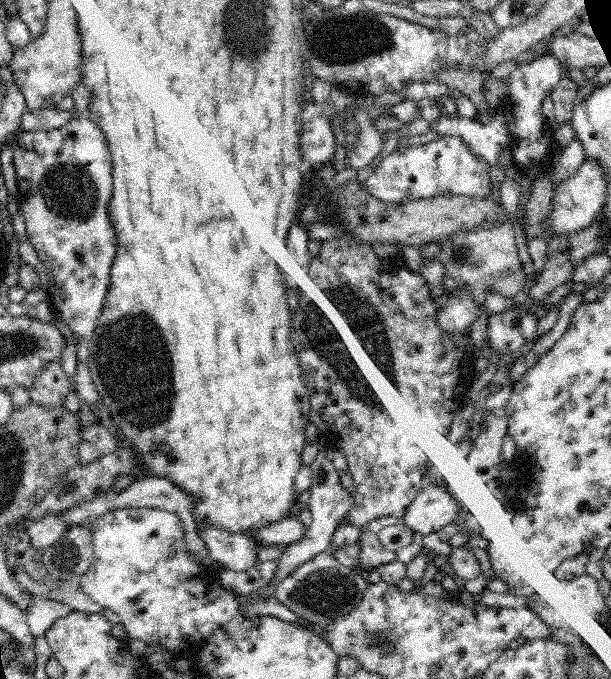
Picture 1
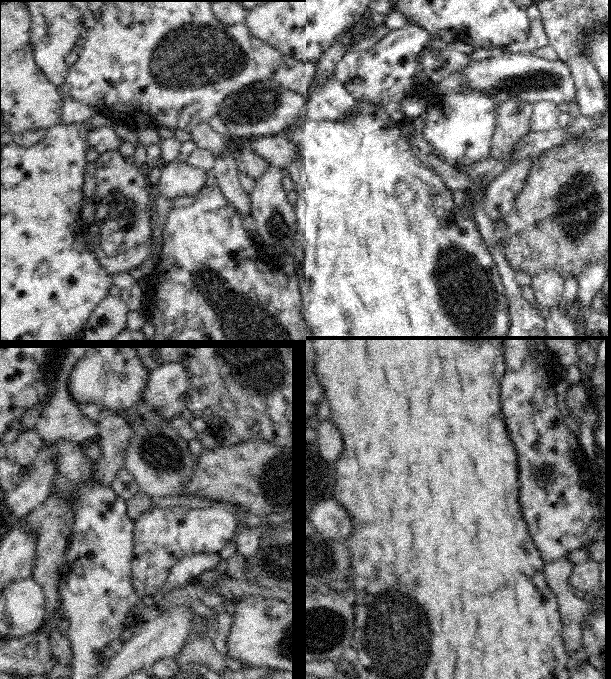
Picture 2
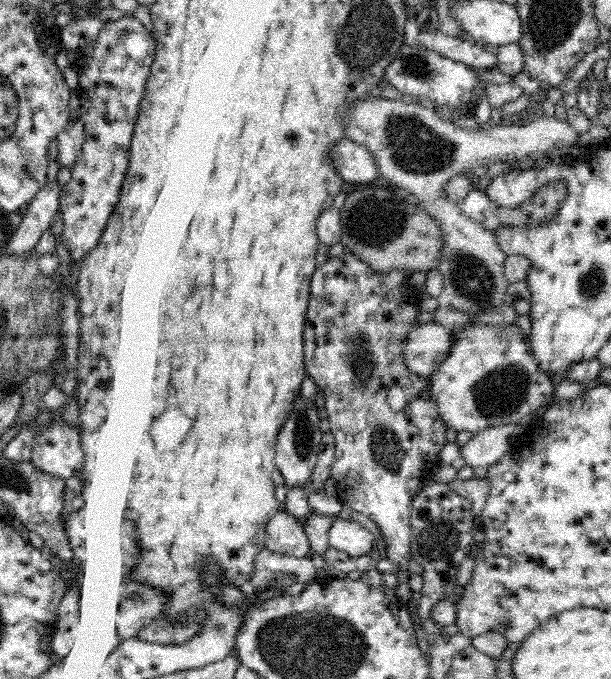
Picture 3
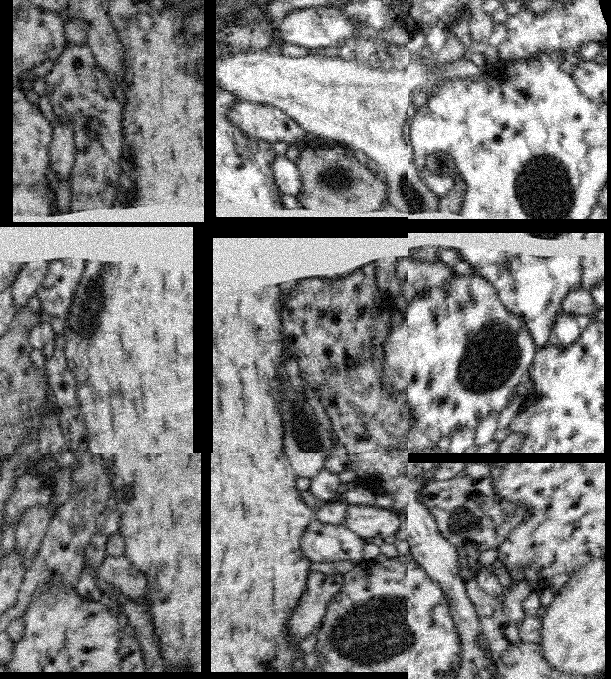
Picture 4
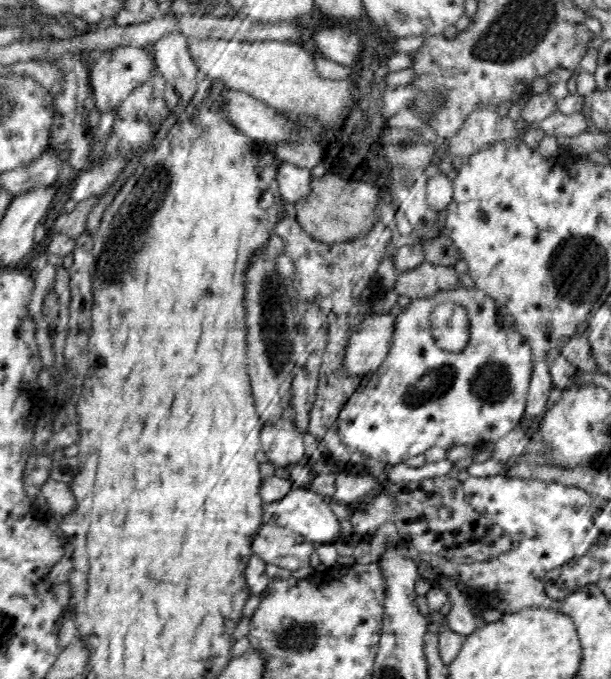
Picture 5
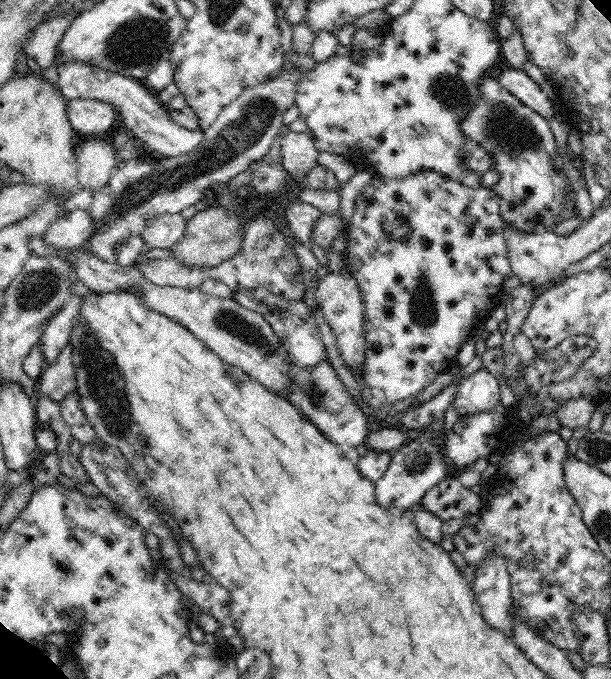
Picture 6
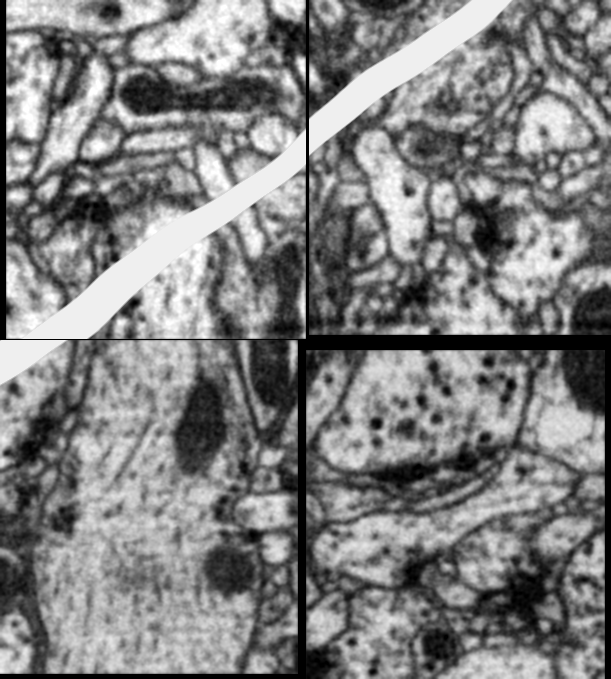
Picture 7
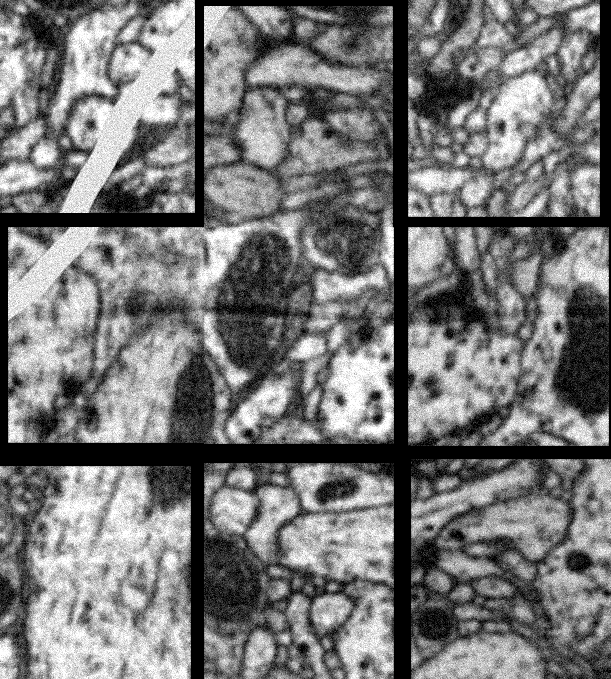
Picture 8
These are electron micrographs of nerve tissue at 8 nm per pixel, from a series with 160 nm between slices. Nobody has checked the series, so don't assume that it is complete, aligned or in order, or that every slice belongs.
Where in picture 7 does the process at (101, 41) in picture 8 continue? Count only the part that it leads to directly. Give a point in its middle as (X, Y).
(69, 125)

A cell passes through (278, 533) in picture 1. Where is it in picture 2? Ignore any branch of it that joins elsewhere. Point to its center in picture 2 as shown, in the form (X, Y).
(276, 150)

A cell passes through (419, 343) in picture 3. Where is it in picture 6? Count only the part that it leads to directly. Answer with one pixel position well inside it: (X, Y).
(341, 300)

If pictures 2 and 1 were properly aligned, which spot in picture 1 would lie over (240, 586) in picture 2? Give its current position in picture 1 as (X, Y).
(390, 99)

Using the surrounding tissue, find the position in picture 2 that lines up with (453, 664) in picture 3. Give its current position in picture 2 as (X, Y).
(60, 102)

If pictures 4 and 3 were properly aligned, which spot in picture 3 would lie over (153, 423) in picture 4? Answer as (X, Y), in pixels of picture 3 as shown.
(169, 377)

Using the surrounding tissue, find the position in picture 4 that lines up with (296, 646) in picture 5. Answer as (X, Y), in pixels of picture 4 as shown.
(381, 634)

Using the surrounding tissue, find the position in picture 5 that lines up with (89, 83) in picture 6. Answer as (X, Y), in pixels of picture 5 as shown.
(331, 5)

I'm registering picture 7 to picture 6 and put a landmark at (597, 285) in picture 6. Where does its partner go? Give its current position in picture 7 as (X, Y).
(559, 531)

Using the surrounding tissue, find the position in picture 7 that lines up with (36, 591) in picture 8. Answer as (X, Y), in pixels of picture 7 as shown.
(43, 577)

